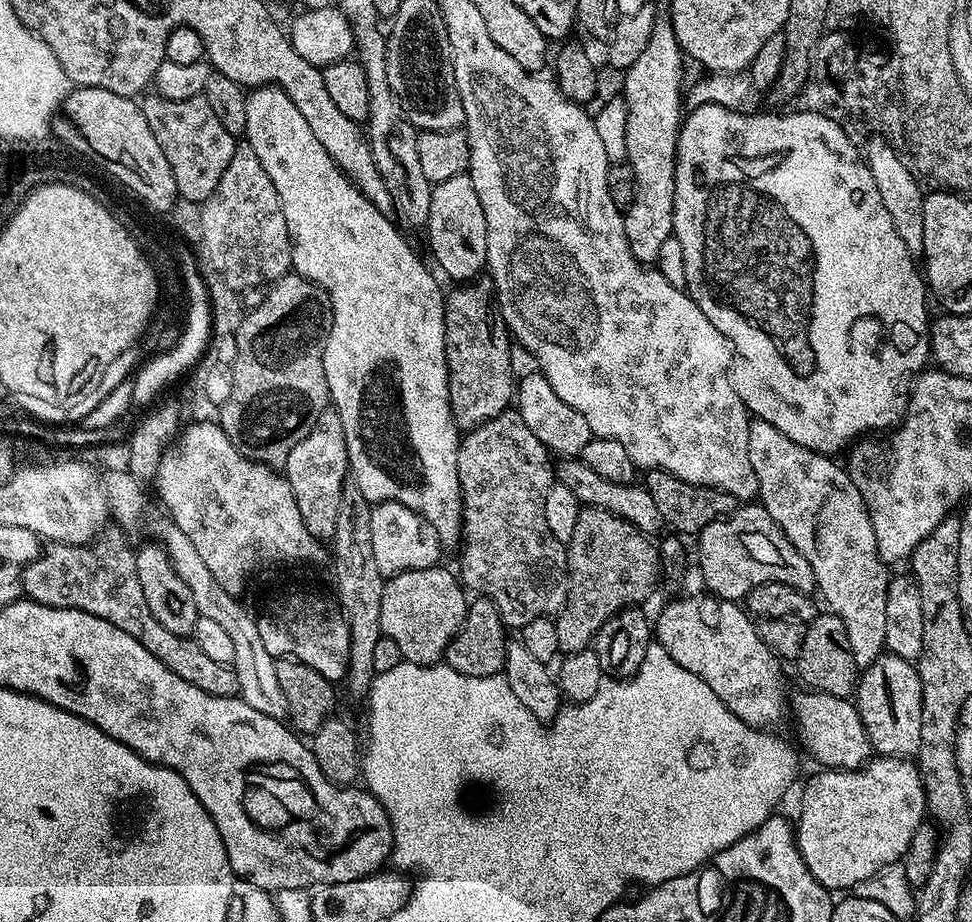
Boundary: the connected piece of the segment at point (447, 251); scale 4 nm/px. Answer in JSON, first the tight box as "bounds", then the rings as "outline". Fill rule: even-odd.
{"bounds":[427,175,488,282],"outline":[[[471,175],[446,178],[446,182],[433,187],[427,232],[428,244],[441,270],[456,280],[452,282],[471,282],[485,271],[488,263],[486,214],[482,214],[482,202],[478,202],[478,190],[474,190]]]}

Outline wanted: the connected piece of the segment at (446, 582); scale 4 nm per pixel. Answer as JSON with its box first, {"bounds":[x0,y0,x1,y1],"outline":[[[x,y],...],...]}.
{"bounds":[380,567,470,665],"outline":[[[440,567],[399,572],[384,581],[380,630],[398,642],[398,650],[409,664],[439,665],[468,613],[470,600],[464,597],[466,592],[457,573]]]}

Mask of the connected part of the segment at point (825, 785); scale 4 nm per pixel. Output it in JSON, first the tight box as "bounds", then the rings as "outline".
{"bounds":[795,756,926,890],"outline":[[[881,756],[869,759],[863,768],[857,770],[820,770],[817,776],[812,776],[808,780],[808,785],[804,788],[804,797],[800,800],[800,824],[795,825],[796,845],[800,848],[802,858],[810,870],[810,874],[823,888],[835,890],[835,888],[855,889],[858,882],[876,875],[877,872],[887,869],[889,865],[903,861],[908,853],[911,840],[915,832],[926,820],[926,801],[924,799],[924,780],[920,776],[919,767],[911,759],[899,756]]]}

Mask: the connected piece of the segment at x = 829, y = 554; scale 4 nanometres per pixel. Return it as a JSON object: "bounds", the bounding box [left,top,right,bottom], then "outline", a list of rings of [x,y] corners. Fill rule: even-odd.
{"bounds":[748,419,889,670],"outline":[[[753,419],[748,426],[750,464],[758,478],[760,487],[759,503],[774,518],[774,522],[784,531],[786,538],[810,562],[819,595],[824,595],[828,603],[827,611],[842,618],[846,632],[850,634],[850,648],[854,650],[857,669],[863,670],[885,651],[886,638],[886,598],[888,597],[889,569],[878,554],[874,538],[874,528],[868,518],[864,499],[849,478],[847,471],[835,464],[831,455],[815,452],[806,446],[798,446],[786,434],[782,434],[770,422]]]}

